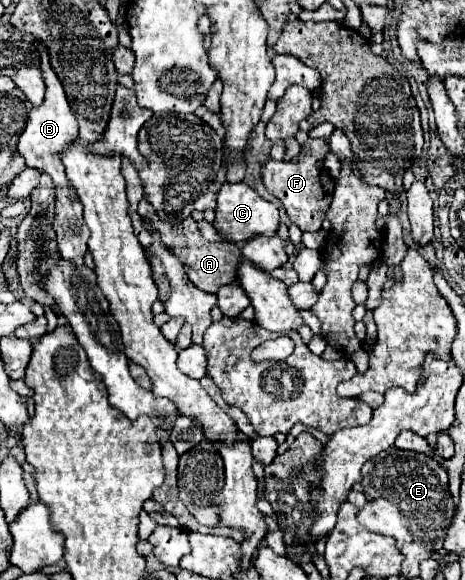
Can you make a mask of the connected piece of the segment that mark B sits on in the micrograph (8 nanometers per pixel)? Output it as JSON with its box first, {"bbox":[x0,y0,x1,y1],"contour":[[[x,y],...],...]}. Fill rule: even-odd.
{"bbox":[17,45,79,189],"contour":[[[39,45],[40,69],[43,69],[43,77],[45,77],[45,85],[47,85],[47,93],[45,93],[45,101],[39,107],[33,107],[29,113],[29,121],[25,131],[19,137],[17,149],[19,153],[25,157],[27,165],[33,165],[35,169],[39,169],[41,173],[47,173],[53,181],[55,189],[63,189],[69,187],[69,181],[65,177],[65,167],[61,163],[59,151],[71,147],[77,137],[79,137],[79,127],[77,127],[77,119],[71,113],[69,101],[65,97],[65,91],[61,87],[61,81],[57,79],[57,75],[53,73],[51,65],[49,65],[49,54],[45,51],[43,45]]]}

